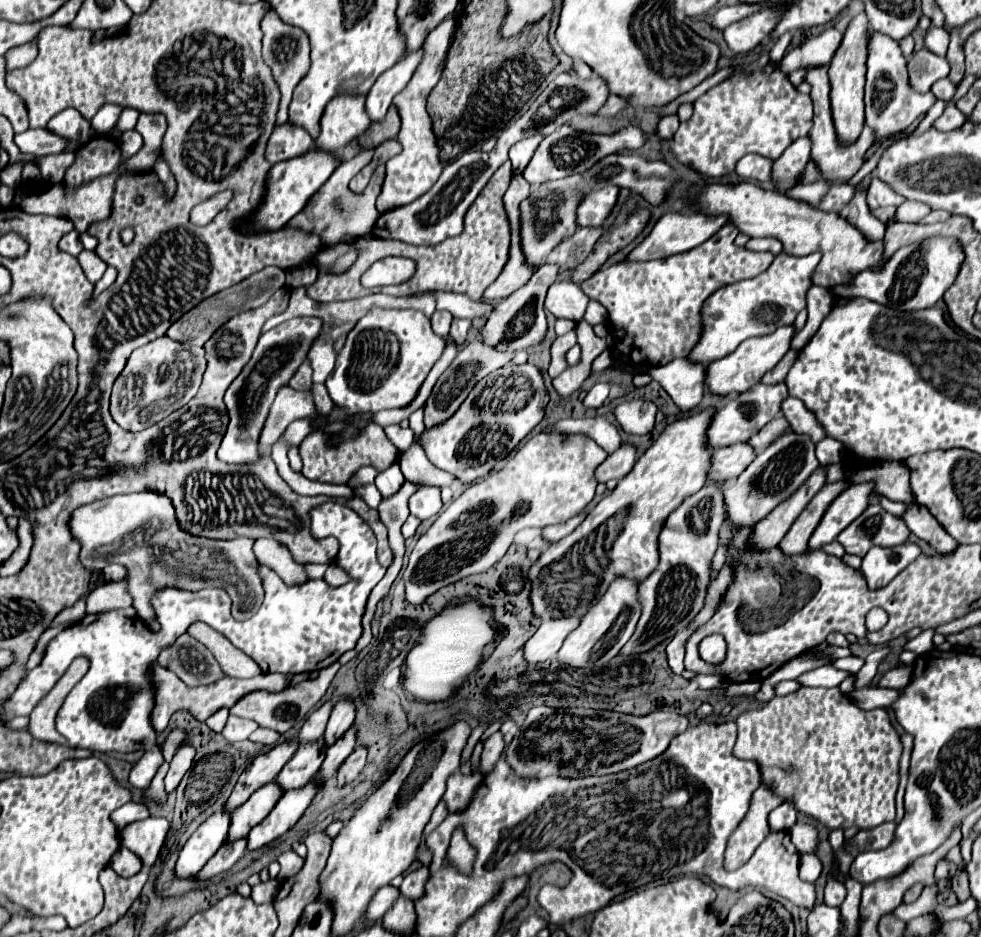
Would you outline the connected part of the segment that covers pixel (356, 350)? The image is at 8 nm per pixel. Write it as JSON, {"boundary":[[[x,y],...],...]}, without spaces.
{"boundary":[[[374,308],[354,326],[338,352],[336,368],[326,380],[328,394],[336,404],[342,404],[346,412],[378,412],[406,406],[414,400],[446,344],[422,312]]]}

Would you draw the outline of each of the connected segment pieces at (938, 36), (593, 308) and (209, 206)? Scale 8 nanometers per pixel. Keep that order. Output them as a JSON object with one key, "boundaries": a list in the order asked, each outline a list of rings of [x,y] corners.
{"boundaries":[[[[930,26],[930,30],[926,32],[924,36],[924,44],[930,52],[934,54],[940,54],[940,56],[946,56],[946,48],[950,44],[950,34],[944,30],[944,28],[938,28],[938,26]]],[[[590,302],[590,304],[588,304],[588,310],[586,310],[586,314],[584,314],[584,322],[588,322],[590,326],[596,326],[596,324],[600,324],[600,322],[604,322],[604,320],[606,320],[604,308],[602,308],[600,304],[596,304],[596,302]]],[[[228,190],[214,194],[212,198],[200,202],[198,206],[194,206],[190,220],[192,220],[194,224],[198,224],[198,226],[208,224],[208,222],[210,222],[210,220],[212,220],[212,218],[232,200],[232,198],[233,192]]]]}

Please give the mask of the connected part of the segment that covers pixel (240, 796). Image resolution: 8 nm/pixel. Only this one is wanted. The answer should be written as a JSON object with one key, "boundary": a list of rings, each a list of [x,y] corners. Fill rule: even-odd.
{"boundary":[[[296,740],[292,742],[284,742],[274,746],[272,750],[256,756],[250,766],[246,768],[244,774],[240,774],[230,798],[224,804],[224,810],[234,812],[236,808],[240,808],[258,788],[262,788],[264,784],[272,782],[278,772],[284,768],[284,764],[292,758],[292,754],[298,750]]]}

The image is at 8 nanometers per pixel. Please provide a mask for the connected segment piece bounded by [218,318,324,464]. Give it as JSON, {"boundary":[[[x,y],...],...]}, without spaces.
{"boundary":[[[294,318],[294,320],[282,322],[280,326],[260,336],[250,362],[244,366],[240,376],[226,390],[224,402],[228,408],[230,424],[218,448],[218,460],[226,464],[252,464],[260,460],[262,456],[260,432],[264,428],[264,422],[268,418],[276,392],[290,382],[290,378],[300,368],[300,364],[308,358],[308,350],[312,348],[314,340],[320,336],[322,324],[324,322],[320,318]]]}

